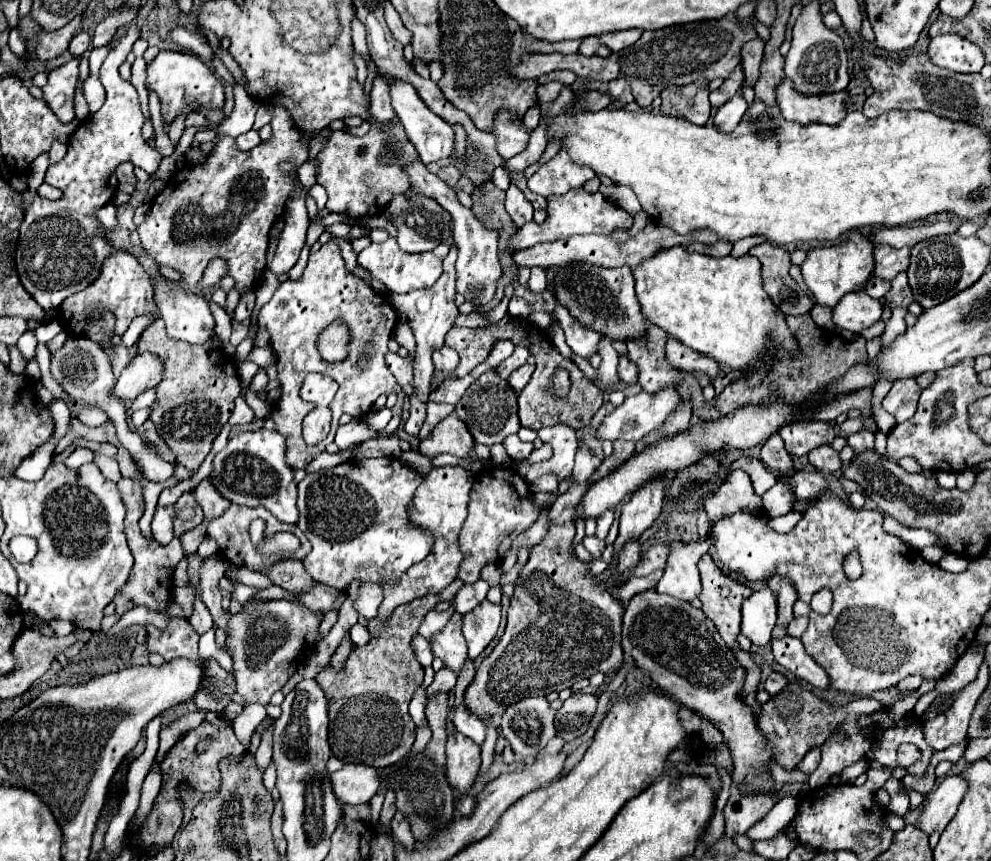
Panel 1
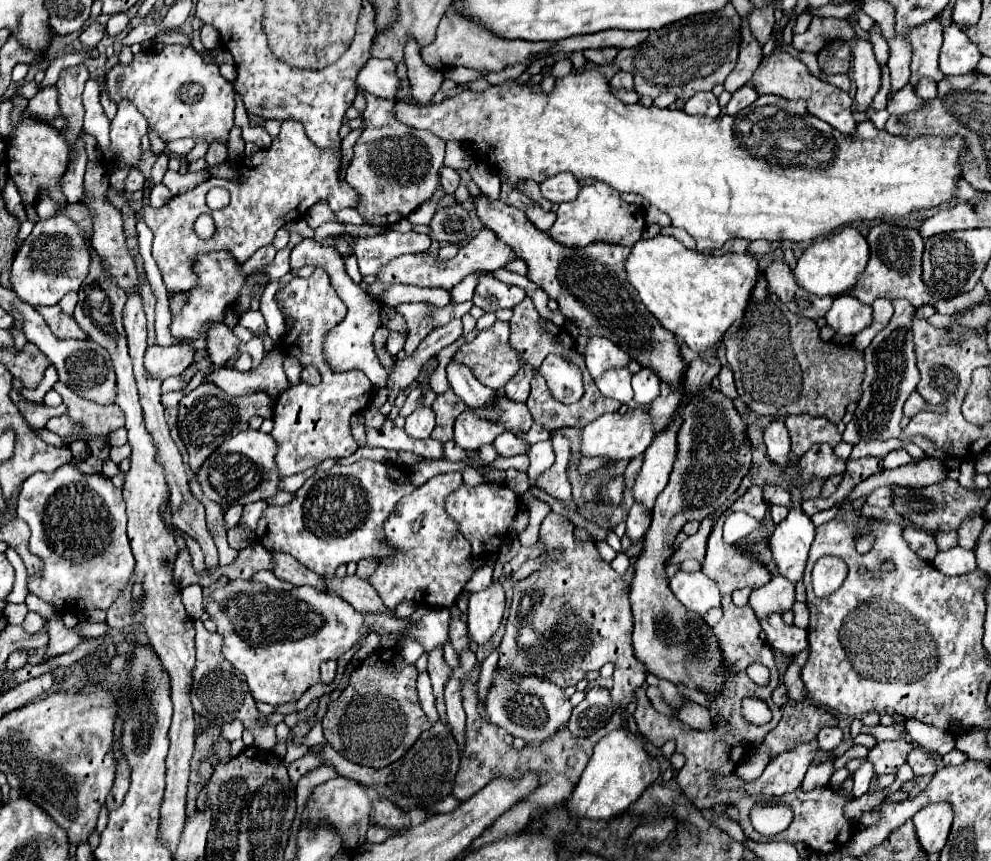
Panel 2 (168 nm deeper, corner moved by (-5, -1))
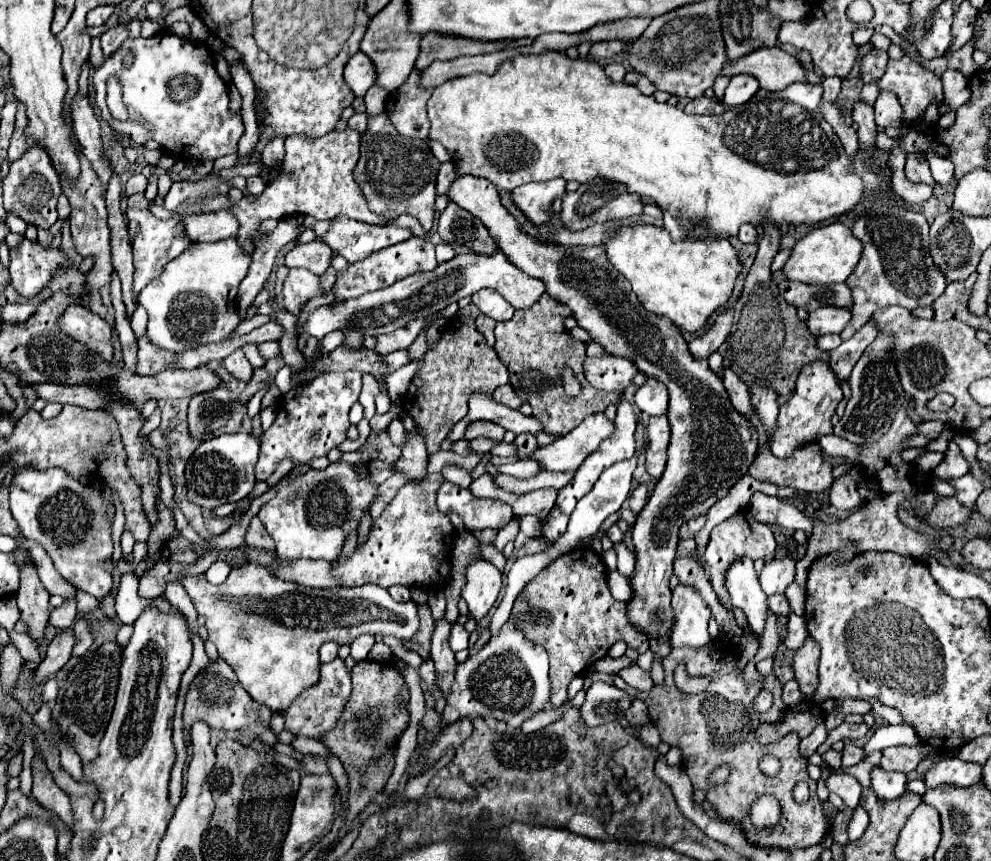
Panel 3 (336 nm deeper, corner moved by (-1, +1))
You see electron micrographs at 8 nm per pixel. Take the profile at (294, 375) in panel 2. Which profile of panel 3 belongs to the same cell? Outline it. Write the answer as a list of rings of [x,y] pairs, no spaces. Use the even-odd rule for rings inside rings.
[[[285,365],[277,372],[275,383],[278,386],[281,395],[284,395],[293,388],[291,385],[291,371],[288,366]]]

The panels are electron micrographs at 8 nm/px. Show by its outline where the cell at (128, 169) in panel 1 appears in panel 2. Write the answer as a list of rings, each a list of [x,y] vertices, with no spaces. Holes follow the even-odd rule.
[[[132,167],[132,169],[130,169],[130,173],[128,173],[128,177],[126,177],[126,185],[124,185],[124,191],[126,191],[126,193],[142,191],[144,183],[146,183],[144,175],[142,175],[142,173],[140,173],[136,167]]]

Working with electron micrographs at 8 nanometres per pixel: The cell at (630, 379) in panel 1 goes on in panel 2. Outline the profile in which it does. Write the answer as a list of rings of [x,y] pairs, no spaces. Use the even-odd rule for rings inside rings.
[[[642,367],[638,373],[632,375],[632,387],[634,387],[634,401],[642,407],[648,407],[652,403],[652,399],[656,399],[658,395],[658,385],[660,379],[656,377],[656,373],[648,367]]]

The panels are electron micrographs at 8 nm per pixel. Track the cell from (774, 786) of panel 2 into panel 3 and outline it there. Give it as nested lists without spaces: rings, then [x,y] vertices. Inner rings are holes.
[[[820,723],[808,737],[804,737],[800,741],[800,753],[804,757],[810,757],[812,753],[816,753],[816,749],[826,741],[828,737],[828,729],[826,729],[826,723]]]

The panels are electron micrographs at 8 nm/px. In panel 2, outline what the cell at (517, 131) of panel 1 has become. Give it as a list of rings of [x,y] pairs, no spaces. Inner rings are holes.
[[[586,69],[582,73],[570,73],[562,79],[556,79],[556,89],[554,93],[546,95],[540,91],[540,87],[530,85],[518,85],[514,81],[508,81],[506,85],[498,85],[498,87],[490,87],[486,91],[464,91],[464,95],[454,95],[450,99],[444,99],[438,105],[426,105],[426,107],[418,107],[418,105],[410,105],[404,101],[396,103],[396,119],[402,121],[408,127],[416,127],[416,129],[428,129],[432,131],[436,137],[444,139],[444,141],[470,141],[478,147],[482,147],[482,157],[486,161],[490,161],[490,165],[504,177],[510,179],[510,183],[516,183],[520,179],[532,179],[536,183],[542,183],[544,179],[562,173],[562,171],[570,171],[574,173],[576,179],[586,179],[586,177],[596,177],[598,181],[608,183],[612,189],[616,191],[628,191],[628,193],[638,193],[644,199],[650,201],[650,205],[658,207],[660,211],[664,211],[670,219],[674,227],[682,227],[686,229],[698,243],[698,251],[706,253],[710,249],[720,249],[726,241],[730,239],[768,239],[768,241],[814,241],[822,235],[830,235],[834,229],[852,223],[852,221],[868,221],[868,219],[878,219],[878,217],[906,217],[914,211],[922,211],[922,209],[936,209],[942,203],[950,203],[954,201],[954,191],[958,181],[962,179],[962,155],[964,155],[964,147],[966,141],[960,135],[952,135],[952,137],[942,137],[942,135],[918,135],[914,139],[908,139],[904,135],[890,135],[886,131],[878,131],[874,127],[870,127],[870,121],[862,121],[856,125],[856,131],[852,135],[842,135],[840,131],[836,131],[834,127],[830,127],[828,123],[824,123],[818,117],[812,117],[806,113],[804,103],[792,103],[786,99],[780,99],[778,95],[760,95],[750,107],[746,107],[744,111],[740,111],[740,115],[720,115],[716,119],[710,117],[700,117],[700,115],[688,115],[680,109],[660,109],[660,107],[642,107],[640,103],[634,105],[624,105],[620,99],[616,99],[610,93],[610,87],[606,83],[606,77],[596,71],[596,69]]]

